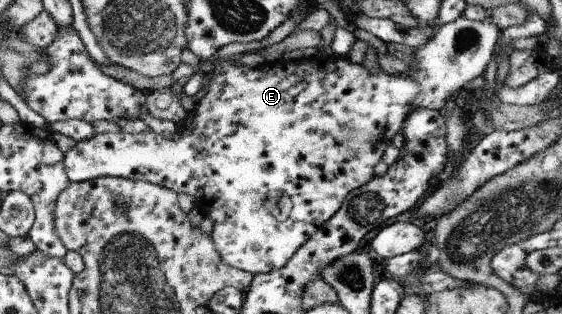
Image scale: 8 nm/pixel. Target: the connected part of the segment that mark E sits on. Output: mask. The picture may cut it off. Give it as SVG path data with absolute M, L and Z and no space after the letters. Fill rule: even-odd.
M463 16L459 17L456 21L453 21L449 24L441 24L441 27L439 27L439 31L435 33L435 35L423 46L420 48L415 49L415 53L413 53L413 63L409 65L411 67L411 72L407 75L399 75L398 77L394 77L393 75L385 74L385 72L381 71L380 73L377 73L376 75L370 74L363 65L358 65L357 63L353 63L350 61L347 56L346 57L335 57L333 55L329 54L323 54L322 52L317 53L315 57L298 57L297 59L293 59L292 61L288 61L285 59L275 59L275 61L271 61L270 63L266 63L261 67L245 67L245 65L235 65L234 59L229 59L229 61L219 61L217 63L216 68L214 69L214 72L211 73L210 76L208 76L208 90L207 93L200 99L198 102L198 106L196 107L196 115L192 118L190 117L190 114L187 114L186 117L181 119L177 123L177 133L172 138L166 138L162 135L156 134L153 130L149 132L143 132L140 134L130 134L125 132L115 132L115 133L98 133L95 134L91 139L83 140L80 142L77 142L67 153L65 153L65 157L63 157L63 165L65 165L65 173L67 173L67 178L70 179L71 182L79 182L82 181L89 181L97 179L98 177L105 177L105 176L117 176L122 178L127 178L130 180L143 180L144 182L149 182L158 186L166 187L167 189L173 190L177 193L187 193L187 195L193 195L193 197L196 197L196 204L197 206L200 206L202 208L203 214L209 216L212 219L212 222L214 223L212 227L212 232L210 233L212 235L212 240L214 241L215 247L217 248L217 251L219 252L219 255L221 256L221 259L223 260L224 264L230 265L233 268L237 268L249 273L255 274L262 274L262 273L269 273L271 270L282 268L287 261L289 261L289 258L308 240L308 237L311 237L316 230L318 230L323 224L326 223L328 219L331 219L333 215L335 215L335 212L341 207L341 204L343 203L343 200L346 199L347 195L351 193L354 189L357 189L358 187L361 187L364 183L367 183L373 176L373 167L379 163L379 160L382 159L383 152L386 151L386 147L391 144L391 140L397 133L400 133L402 131L402 127L404 124L404 121L406 120L406 117L408 116L408 113L413 108L429 108L430 110L440 110L447 107L447 105L452 102L456 98L460 98L463 93L471 88L471 80L475 79L478 75L484 76L485 68L491 61L491 57L494 56L494 54L497 52L497 47L500 43L500 33L501 30L493 21L491 21L491 17L487 16L485 19L481 19L481 21L475 21L475 20L469 20L464 18ZM269 191L281 191L281 193L285 193L285 195L289 195L289 199L295 199L295 203L293 203L293 207L291 207L291 213L289 213L289 217L287 217L287 223L283 221L277 221L271 213L267 213L265 209L263 209L263 201L267 199L267 193Z

